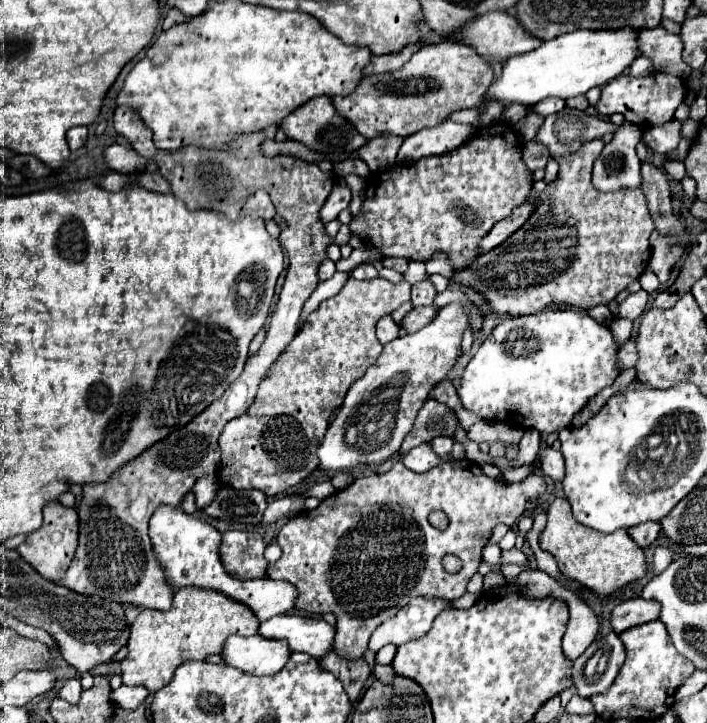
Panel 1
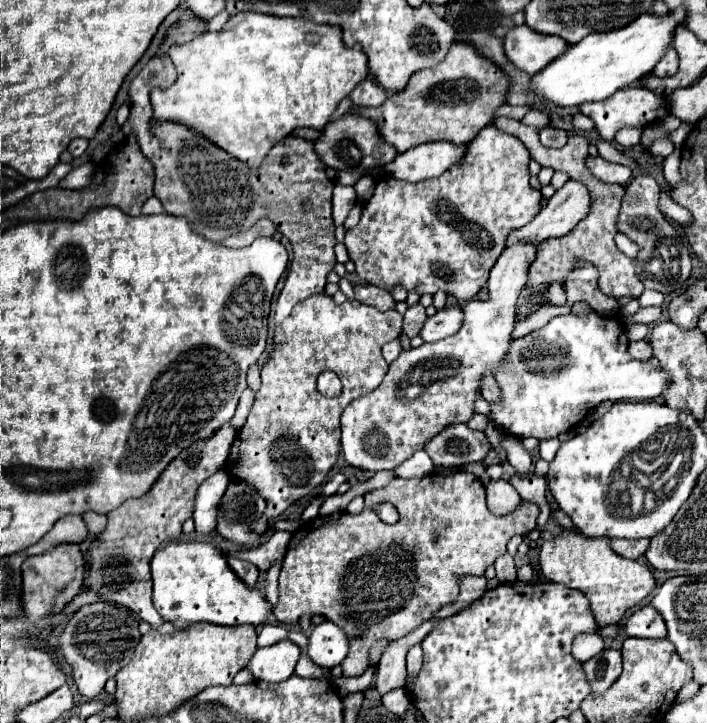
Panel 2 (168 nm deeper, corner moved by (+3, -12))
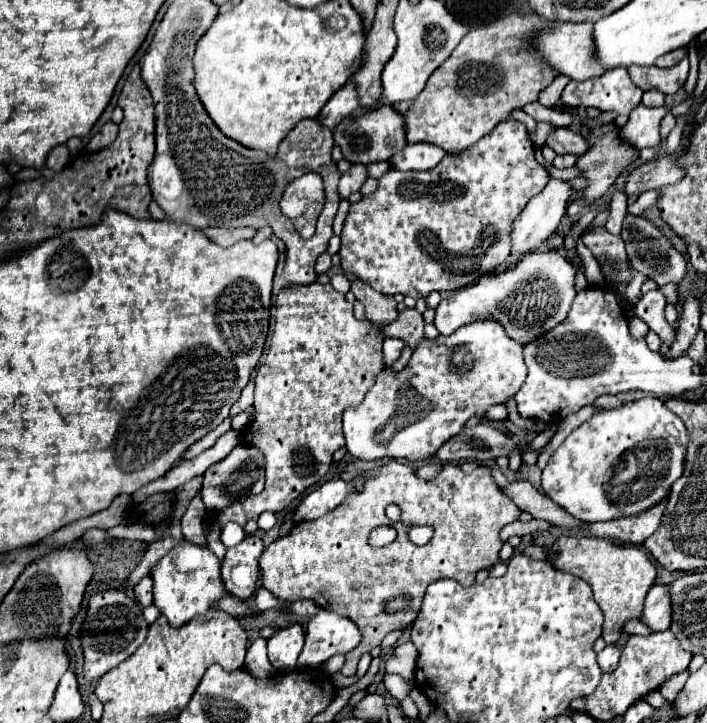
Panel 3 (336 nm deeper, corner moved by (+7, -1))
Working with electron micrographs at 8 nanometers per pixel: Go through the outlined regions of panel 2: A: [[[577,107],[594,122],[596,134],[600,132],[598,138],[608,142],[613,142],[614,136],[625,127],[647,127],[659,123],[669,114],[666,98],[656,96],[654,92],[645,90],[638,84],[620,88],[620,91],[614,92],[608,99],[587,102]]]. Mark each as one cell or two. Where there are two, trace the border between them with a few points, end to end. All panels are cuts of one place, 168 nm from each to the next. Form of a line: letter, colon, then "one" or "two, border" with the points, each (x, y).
A: one

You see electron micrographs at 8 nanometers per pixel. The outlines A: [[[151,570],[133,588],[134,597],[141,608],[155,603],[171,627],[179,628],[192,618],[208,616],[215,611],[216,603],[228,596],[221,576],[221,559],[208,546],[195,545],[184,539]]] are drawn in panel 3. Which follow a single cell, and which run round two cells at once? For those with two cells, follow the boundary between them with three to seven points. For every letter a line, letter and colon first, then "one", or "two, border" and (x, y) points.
A: two, border (149, 573), (152, 588), (154, 602)

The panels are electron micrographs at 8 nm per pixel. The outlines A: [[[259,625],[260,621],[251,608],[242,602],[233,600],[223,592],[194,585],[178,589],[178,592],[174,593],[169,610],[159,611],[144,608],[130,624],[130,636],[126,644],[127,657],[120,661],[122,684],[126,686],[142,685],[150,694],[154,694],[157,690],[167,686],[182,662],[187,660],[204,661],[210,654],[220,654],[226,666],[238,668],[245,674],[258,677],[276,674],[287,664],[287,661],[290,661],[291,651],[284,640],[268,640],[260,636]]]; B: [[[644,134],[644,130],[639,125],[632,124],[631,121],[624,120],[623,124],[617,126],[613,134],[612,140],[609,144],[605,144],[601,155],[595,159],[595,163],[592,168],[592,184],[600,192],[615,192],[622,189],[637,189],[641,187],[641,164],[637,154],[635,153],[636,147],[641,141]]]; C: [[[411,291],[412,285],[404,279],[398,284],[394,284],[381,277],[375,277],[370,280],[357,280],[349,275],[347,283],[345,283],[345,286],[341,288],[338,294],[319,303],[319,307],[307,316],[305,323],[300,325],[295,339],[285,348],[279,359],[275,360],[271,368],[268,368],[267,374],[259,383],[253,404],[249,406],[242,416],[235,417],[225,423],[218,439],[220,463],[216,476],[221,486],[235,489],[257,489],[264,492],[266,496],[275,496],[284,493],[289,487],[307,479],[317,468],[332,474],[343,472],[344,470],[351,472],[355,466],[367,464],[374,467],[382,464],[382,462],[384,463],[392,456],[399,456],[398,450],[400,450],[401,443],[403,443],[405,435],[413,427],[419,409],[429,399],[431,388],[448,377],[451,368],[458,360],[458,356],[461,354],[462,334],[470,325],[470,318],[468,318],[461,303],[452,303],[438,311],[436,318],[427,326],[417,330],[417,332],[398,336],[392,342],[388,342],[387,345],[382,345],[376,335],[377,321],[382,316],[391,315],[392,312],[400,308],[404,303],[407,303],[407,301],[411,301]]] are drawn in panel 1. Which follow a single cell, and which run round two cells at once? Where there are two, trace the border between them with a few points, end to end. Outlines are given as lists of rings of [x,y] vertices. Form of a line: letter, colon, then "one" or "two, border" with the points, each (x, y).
A: two, border (257, 633), (248, 636), (230, 634), (223, 641), (220, 653)
B: one
C: two, border (384, 345), (376, 361), (348, 388), (342, 403), (329, 421), (316, 449), (318, 467)

